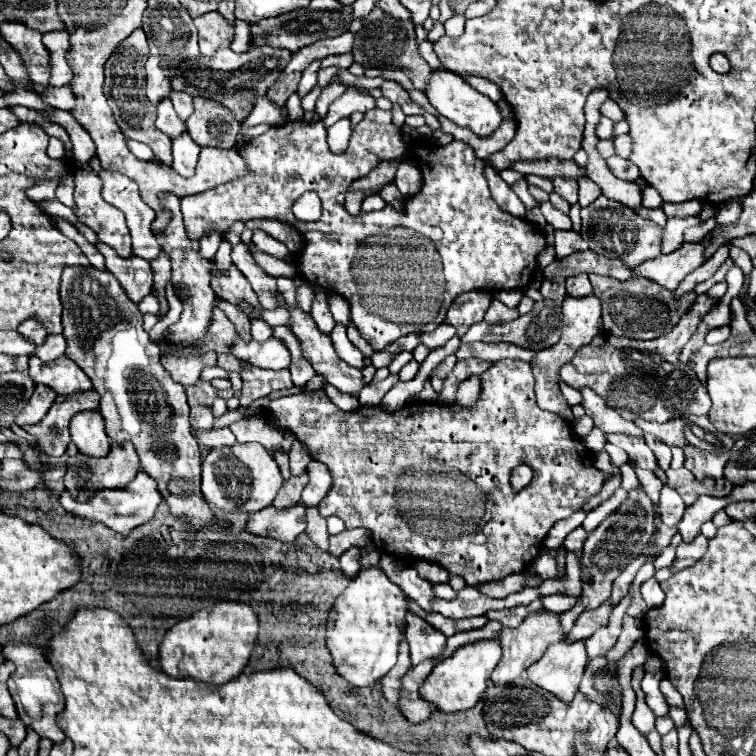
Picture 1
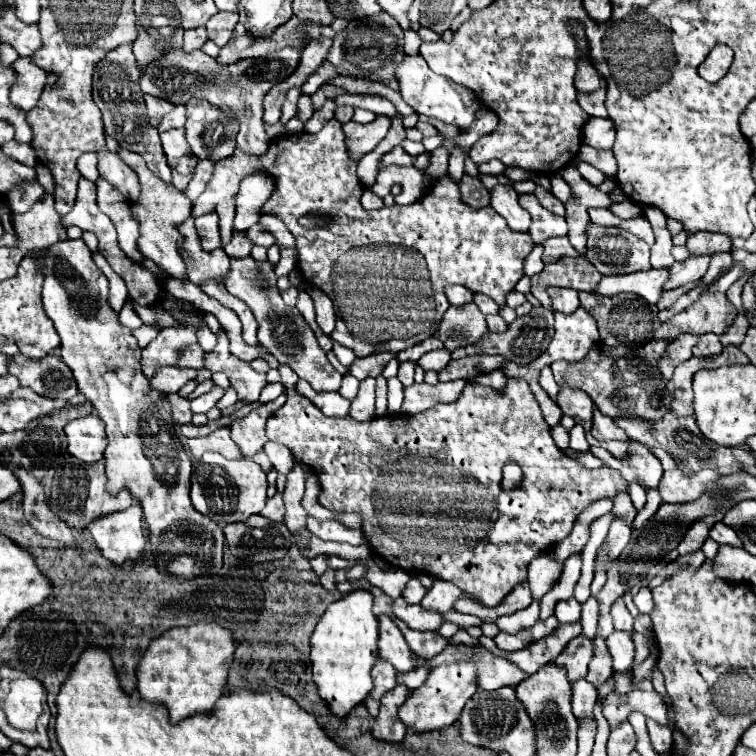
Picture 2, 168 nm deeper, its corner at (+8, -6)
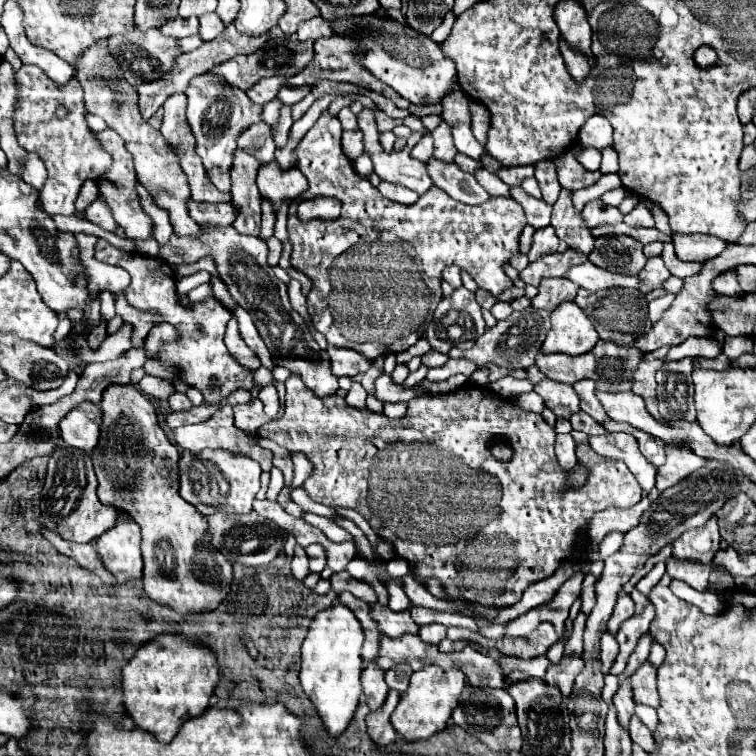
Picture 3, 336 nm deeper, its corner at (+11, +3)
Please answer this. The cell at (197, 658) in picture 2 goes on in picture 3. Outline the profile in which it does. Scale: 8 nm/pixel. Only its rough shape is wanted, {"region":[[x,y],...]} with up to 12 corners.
{"region":[[159,634],[123,668],[125,710],[159,742],[209,706],[217,656]]}

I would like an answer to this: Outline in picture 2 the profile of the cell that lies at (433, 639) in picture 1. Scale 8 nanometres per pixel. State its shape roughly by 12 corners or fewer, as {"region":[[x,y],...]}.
{"region":[[376,615],[378,657],[398,673],[412,669],[412,649],[388,615]]}

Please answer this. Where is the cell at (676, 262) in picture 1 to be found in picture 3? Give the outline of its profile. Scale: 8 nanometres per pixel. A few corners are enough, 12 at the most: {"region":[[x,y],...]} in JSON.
{"region":[[591,262],[573,266],[565,278],[597,292],[639,288],[639,276],[613,274]]}

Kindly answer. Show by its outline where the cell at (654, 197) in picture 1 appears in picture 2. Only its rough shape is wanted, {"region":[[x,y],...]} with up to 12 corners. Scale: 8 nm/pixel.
{"region":[[614,203],[608,207],[620,219],[634,219],[640,215],[638,203]]}

